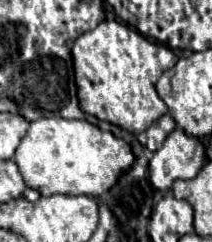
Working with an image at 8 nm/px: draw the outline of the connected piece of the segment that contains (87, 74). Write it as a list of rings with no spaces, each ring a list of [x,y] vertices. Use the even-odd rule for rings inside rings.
[[[102,21],[96,29],[82,33],[72,47],[74,79],[78,87],[80,109],[88,115],[118,125],[128,133],[142,133],[164,113],[166,103],[158,97],[154,85],[160,75],[174,67],[178,57],[166,45],[154,45],[138,29],[118,21]]]

